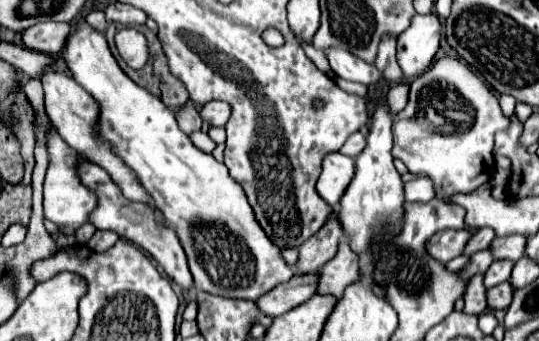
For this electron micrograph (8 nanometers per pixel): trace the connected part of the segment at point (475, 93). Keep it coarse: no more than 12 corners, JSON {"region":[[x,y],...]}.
{"region":[[458,59],[410,83],[394,119],[426,137],[392,155],[436,197],[490,179],[508,127],[494,93]]}

